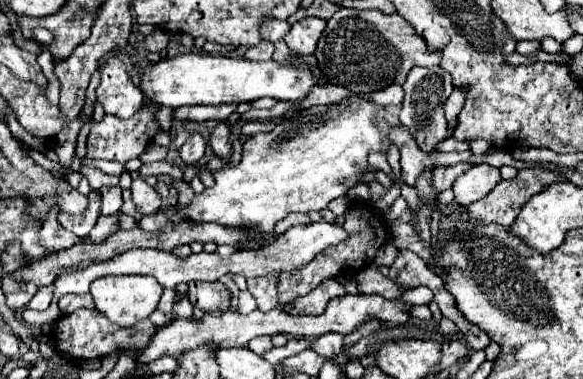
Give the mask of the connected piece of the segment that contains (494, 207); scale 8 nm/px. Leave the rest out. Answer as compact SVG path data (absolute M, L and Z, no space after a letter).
M525 168L513 180L503 180L499 186L483 200L469 206L469 214L473 220L483 222L499 222L503 226L511 226L521 212L523 204L545 186L565 180L561 172L547 168Z

